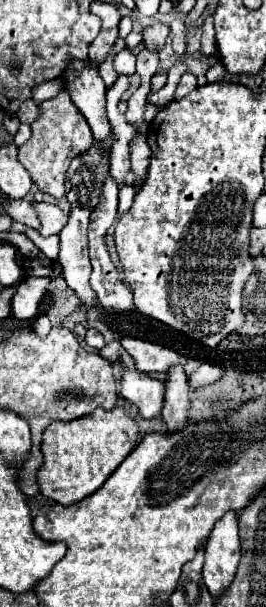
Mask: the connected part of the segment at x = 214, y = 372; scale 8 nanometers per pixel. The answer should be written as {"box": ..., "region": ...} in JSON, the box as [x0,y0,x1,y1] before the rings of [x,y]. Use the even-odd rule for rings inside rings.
{"box":[188,364,222,388],"region":[[[202,364],[198,370],[194,370],[188,378],[190,386],[192,388],[200,388],[200,386],[206,386],[206,384],[212,384],[216,382],[218,378],[222,376],[222,370],[218,366],[212,366],[212,364]]]}

